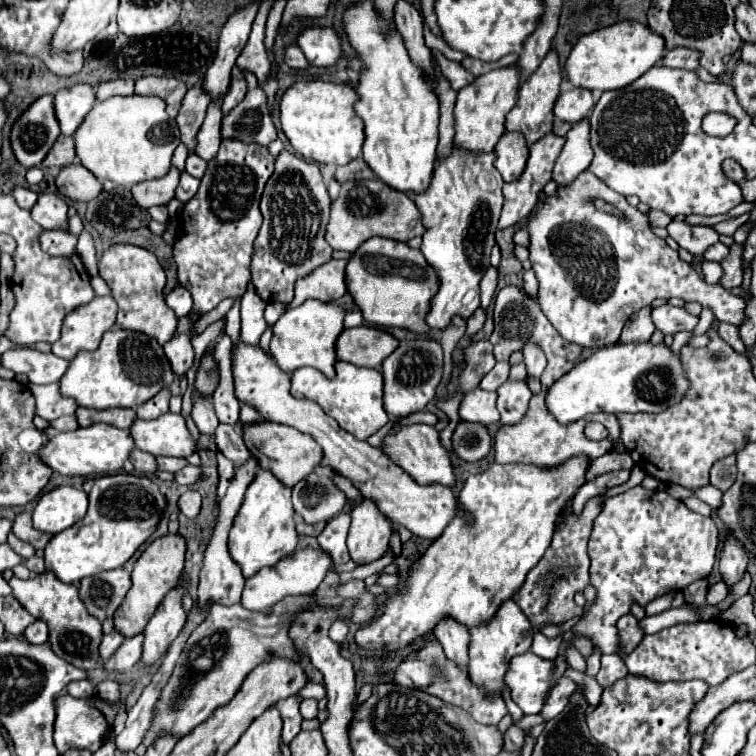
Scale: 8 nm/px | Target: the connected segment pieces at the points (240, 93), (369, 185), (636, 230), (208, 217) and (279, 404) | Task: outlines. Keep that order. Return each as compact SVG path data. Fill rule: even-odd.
M235 65L232 69L232 84L230 84L230 90L224 98L224 104L222 104L222 114L226 116L234 106L238 106L246 96L246 80L240 72L240 68Z
M348 180L340 184L340 194L332 202L330 222L326 226L326 242L332 250L354 252L364 240L372 236L382 236L398 242L406 242L414 236L422 236L422 220L416 204L402 192L386 188L380 180Z
M582 172L574 184L558 188L558 198L548 196L544 206L530 214L528 228L530 262L540 282L540 308L564 340L582 348L618 344L628 318L658 298L700 302L714 310L716 320L734 326L744 320L746 300L742 296L700 278L692 264L684 262L666 240L650 232L650 222L642 212L592 172ZM592 198L608 200L622 216L596 210Z
M224 138L220 142L218 154L208 162L206 174L200 180L200 188L192 200L188 200L182 208L182 224L180 236L174 242L174 262L178 266L178 282L190 290L194 298L194 310L204 314L216 308L224 298L240 298L250 282L250 256L252 242L262 224L260 216L260 196L266 180L274 172L274 156L266 146L260 144L244 144L236 138Z
M238 340L232 346L232 374L234 374L234 394L240 404L248 404L258 410L264 420L282 422L294 426L296 430L310 434L316 444L322 448L320 466L330 468L332 472L348 478L364 498L370 498L378 510L390 518L394 524L406 526L412 534L420 538L438 538L452 516L456 516L456 500L450 488L442 484L418 484L402 468L392 464L380 448L370 446L364 440L356 440L342 428L336 420L324 414L324 410L312 400L298 400L290 394L290 376L274 364L274 358L266 354L260 346L244 344Z

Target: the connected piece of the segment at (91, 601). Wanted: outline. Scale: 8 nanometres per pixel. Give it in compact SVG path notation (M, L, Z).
M124 568L100 572L80 580L80 600L84 602L90 616L100 620L104 632L114 630L114 612L122 604L130 586L130 574Z

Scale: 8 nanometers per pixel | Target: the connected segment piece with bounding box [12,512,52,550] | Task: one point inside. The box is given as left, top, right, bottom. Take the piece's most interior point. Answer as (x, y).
(23, 529)

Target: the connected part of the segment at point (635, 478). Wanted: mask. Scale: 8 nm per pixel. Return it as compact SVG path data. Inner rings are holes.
M634 466L631 470L631 477L629 480L622 485L610 488L610 490L606 492L606 496L615 496L629 490L630 488L640 485L645 476L646 473L642 470L642 468L640 468L640 466Z

